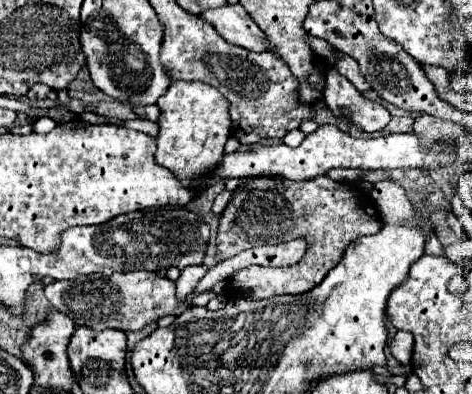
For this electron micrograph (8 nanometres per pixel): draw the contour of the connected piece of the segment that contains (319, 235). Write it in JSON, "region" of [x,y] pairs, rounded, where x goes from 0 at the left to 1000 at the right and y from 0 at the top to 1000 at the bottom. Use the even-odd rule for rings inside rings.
{"region":[[[693,447],[663,452],[663,457],[642,457],[642,462],[621,462],[621,457],[587,457],[587,452],[523,452],[502,482],[494,482],[489,508],[481,528],[468,543],[468,569],[464,569],[464,594],[460,594],[460,624],[464,624],[464,660],[489,655],[515,635],[528,635],[536,624],[553,619],[591,619],[604,609],[621,609],[633,599],[650,604],[650,645],[646,655],[625,670],[621,680],[557,680],[557,675],[528,675],[511,690],[502,690],[494,711],[494,746],[515,746],[523,756],[570,756],[578,746],[642,746],[659,731],[667,731],[701,680],[718,670],[727,655],[731,629],[756,609],[761,599],[773,594],[794,594],[807,579],[807,553],[803,533],[790,518],[790,533],[769,528],[769,508],[756,492],[748,472],[731,472],[727,462],[710,462]]]}

